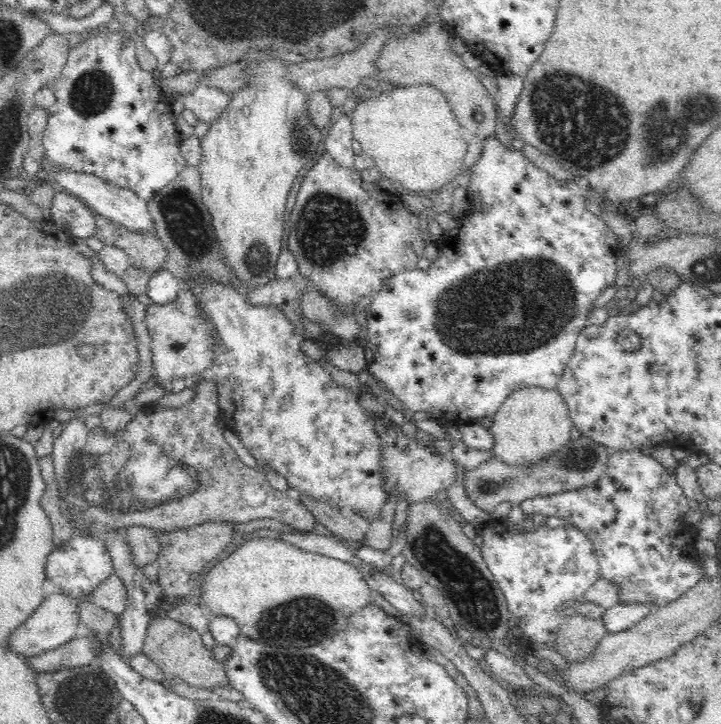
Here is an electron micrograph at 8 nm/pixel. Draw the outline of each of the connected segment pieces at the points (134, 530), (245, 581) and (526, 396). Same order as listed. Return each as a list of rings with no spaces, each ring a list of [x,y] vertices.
[[[134,525],[125,530],[125,536],[137,568],[144,568],[148,564],[156,563],[161,544],[154,530]]]
[[[254,537],[245,541],[239,547],[231,553],[226,553],[221,557],[221,561],[218,562],[206,576],[202,577],[197,593],[199,593],[202,602],[209,606],[213,615],[216,616],[227,616],[233,618],[236,624],[240,627],[241,635],[245,638],[254,639],[256,642],[267,644],[268,646],[279,646],[279,647],[296,647],[306,648],[307,646],[314,646],[322,644],[322,641],[329,640],[333,634],[341,631],[347,624],[347,620],[352,613],[355,613],[358,609],[363,606],[370,604],[372,595],[370,594],[371,588],[362,577],[362,573],[358,569],[352,567],[350,562],[342,562],[337,558],[330,558],[317,552],[310,552],[308,550],[300,550],[297,546],[290,546],[287,542],[280,539],[272,539],[270,537]]]
[[[526,386],[514,390],[494,414],[491,426],[494,448],[491,451],[496,455],[495,460],[502,463],[530,467],[557,454],[570,441],[572,429],[569,408],[557,389]]]

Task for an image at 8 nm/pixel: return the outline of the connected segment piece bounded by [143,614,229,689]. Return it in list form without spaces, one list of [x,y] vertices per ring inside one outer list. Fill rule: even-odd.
[[[154,615],[148,624],[143,653],[149,656],[164,674],[175,674],[190,686],[211,689],[229,684],[226,662],[214,658],[212,650],[204,645],[202,635],[168,616],[162,618]]]

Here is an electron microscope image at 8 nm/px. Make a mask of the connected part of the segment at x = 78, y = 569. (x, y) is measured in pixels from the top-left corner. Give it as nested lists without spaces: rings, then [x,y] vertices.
[[[90,535],[72,536],[62,546],[55,547],[50,552],[48,562],[46,562],[47,578],[62,591],[81,600],[85,595],[90,595],[99,584],[102,584],[114,573],[114,562],[107,549],[104,542]]]

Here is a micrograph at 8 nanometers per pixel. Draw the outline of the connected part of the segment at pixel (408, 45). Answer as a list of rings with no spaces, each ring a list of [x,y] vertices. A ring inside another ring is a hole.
[[[421,28],[407,31],[401,38],[392,37],[386,42],[378,60],[378,80],[390,87],[410,87],[426,84],[438,88],[454,111],[457,121],[472,131],[478,138],[486,138],[498,134],[498,122],[495,99],[490,98],[488,90],[479,79],[479,73],[464,65],[461,56],[454,53],[448,45],[446,32],[422,33]]]

